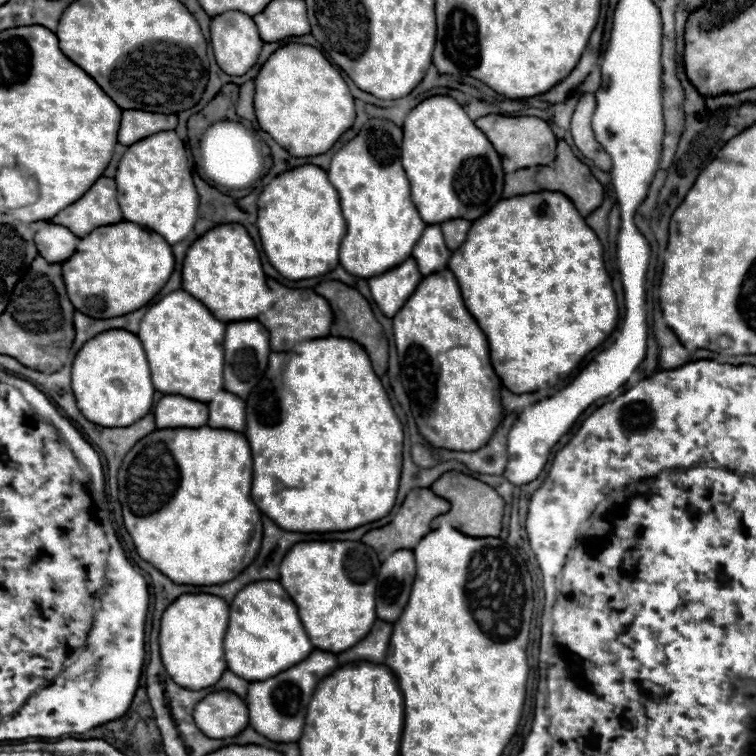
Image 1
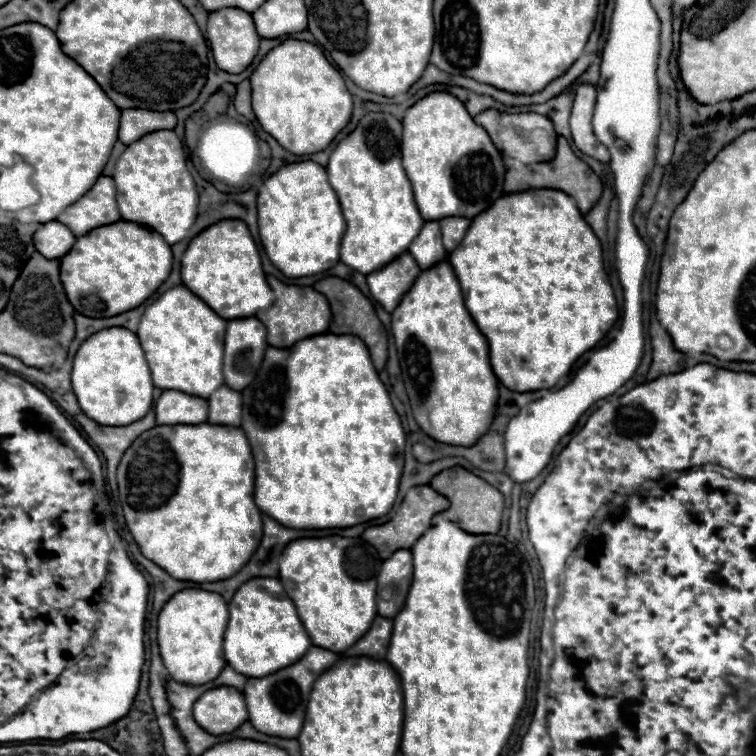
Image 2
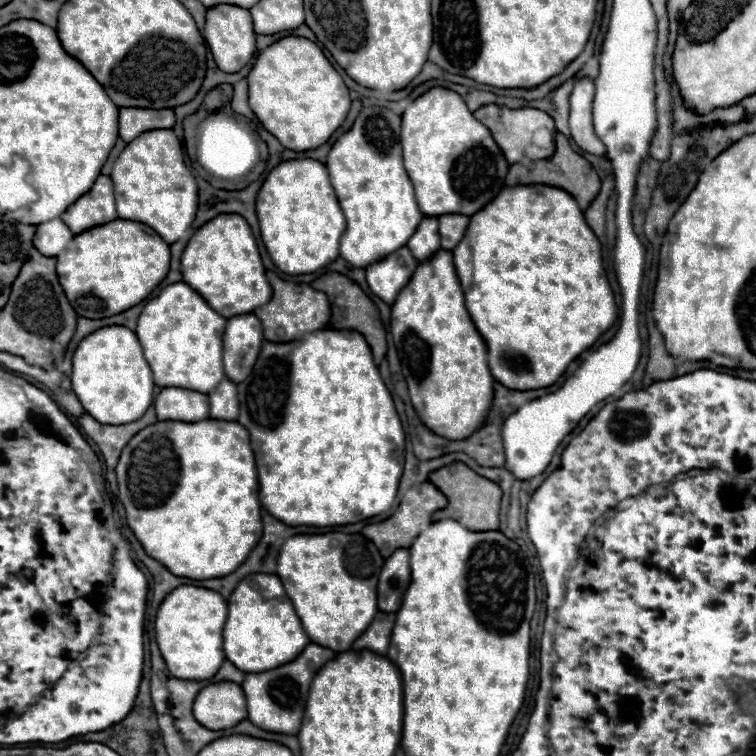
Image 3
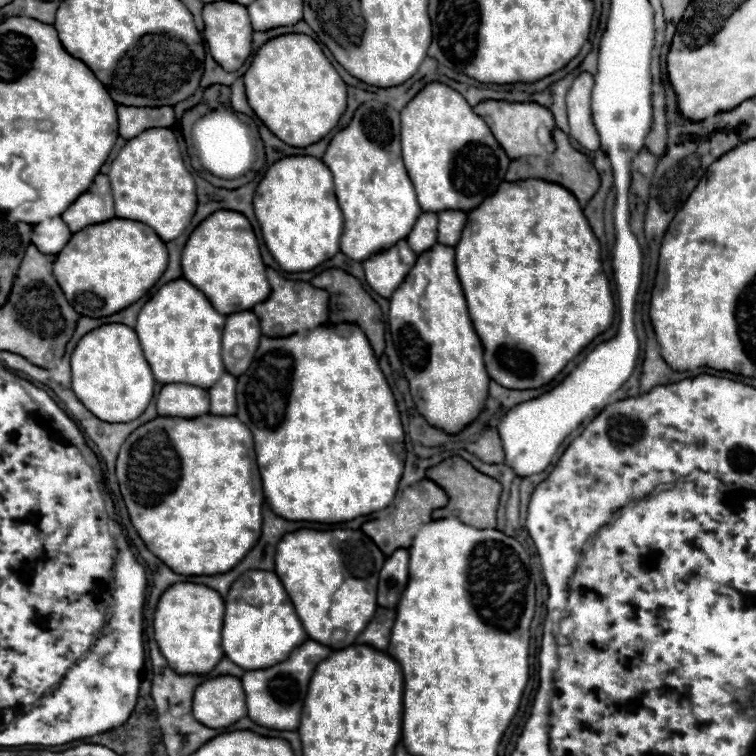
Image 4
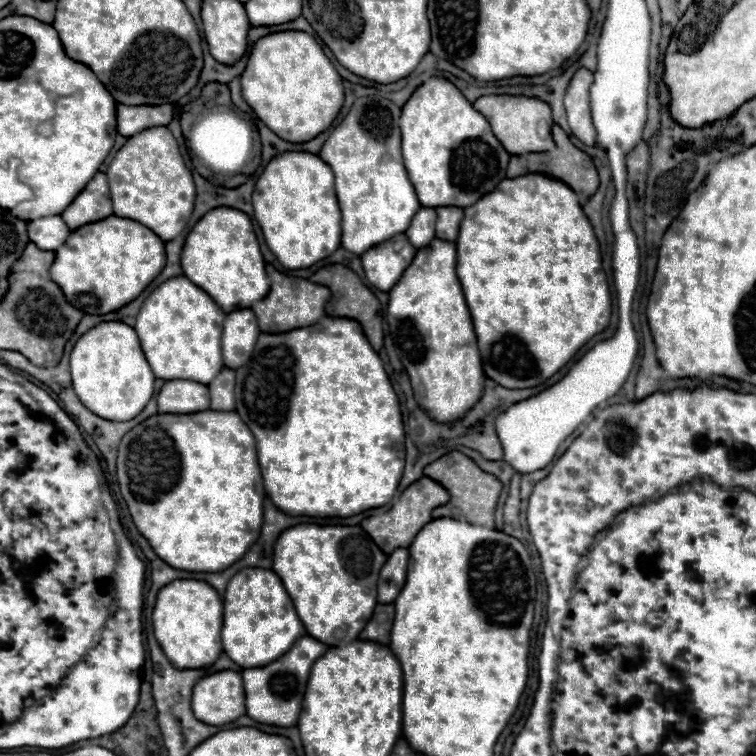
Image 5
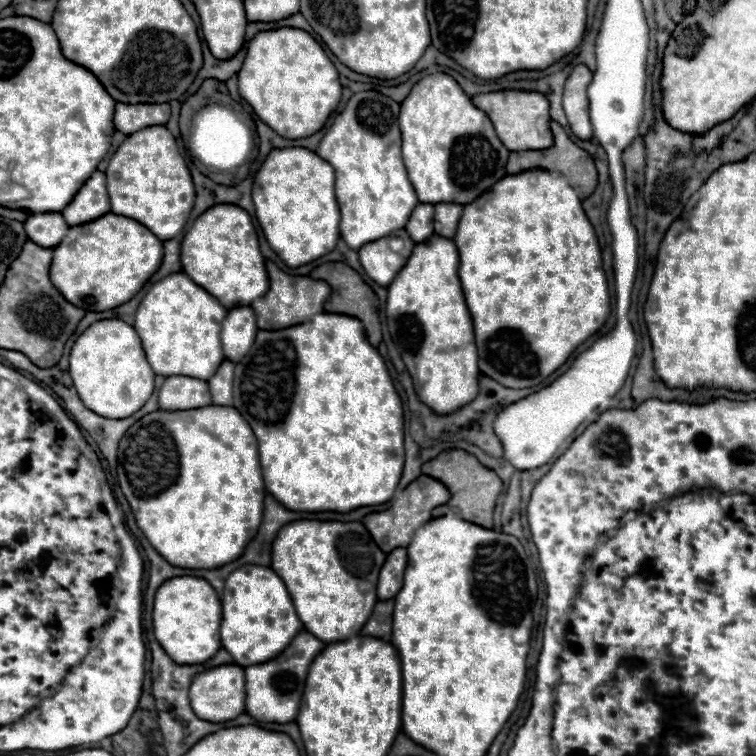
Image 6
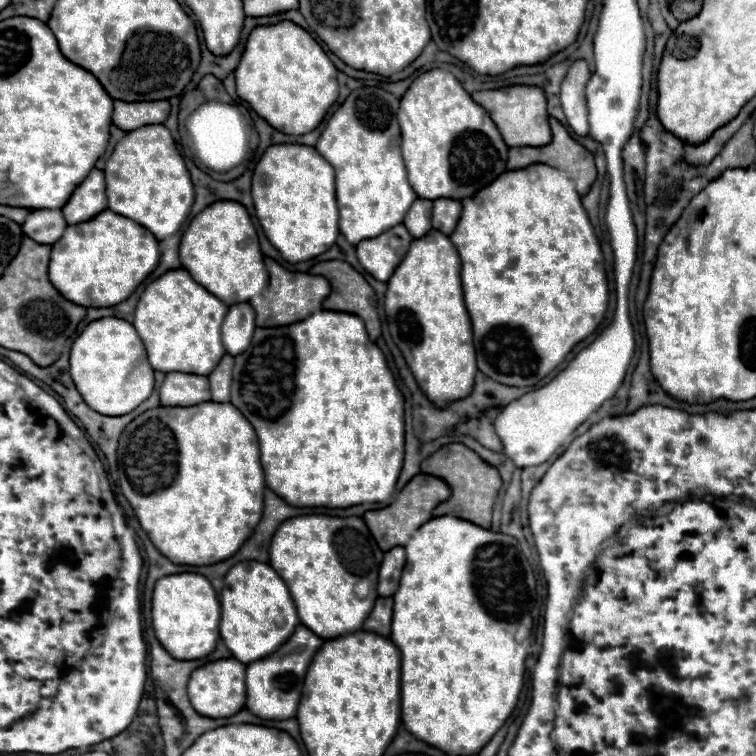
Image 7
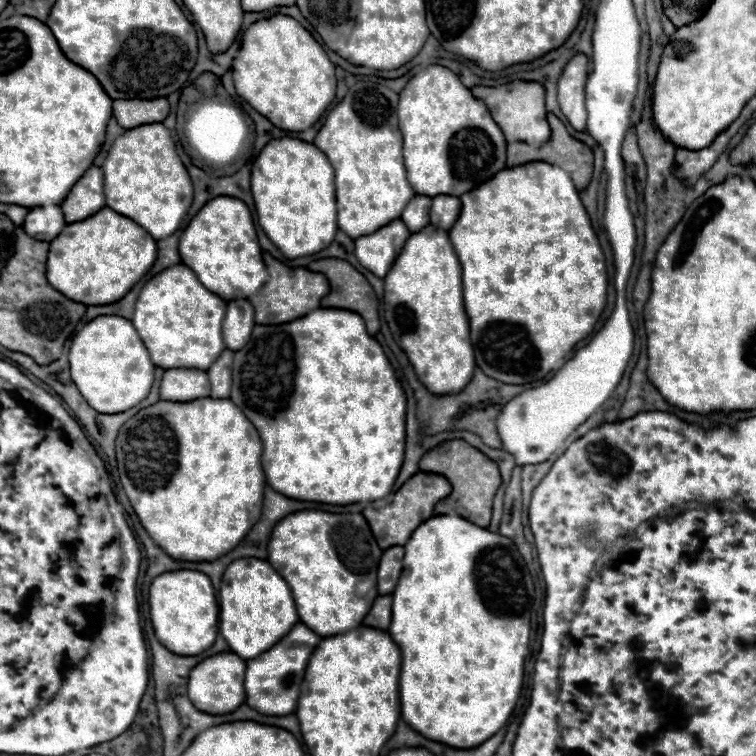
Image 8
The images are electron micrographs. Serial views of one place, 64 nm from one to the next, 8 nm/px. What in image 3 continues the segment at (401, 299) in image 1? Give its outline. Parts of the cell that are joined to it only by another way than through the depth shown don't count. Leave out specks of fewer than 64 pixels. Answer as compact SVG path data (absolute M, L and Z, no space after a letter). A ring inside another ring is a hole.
M402 246L390 256L370 264L366 268L366 282L378 298L382 298L386 304L392 304L398 296L398 290L402 290L406 280L410 280L414 274L416 266L418 260L406 246Z

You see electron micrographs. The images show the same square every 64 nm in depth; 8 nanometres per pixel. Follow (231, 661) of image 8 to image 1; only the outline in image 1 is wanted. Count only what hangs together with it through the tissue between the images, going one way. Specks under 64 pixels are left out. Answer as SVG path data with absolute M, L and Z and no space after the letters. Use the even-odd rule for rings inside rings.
M230 690L212 692L194 706L194 722L206 736L214 736L216 740L232 738L248 726L248 708Z

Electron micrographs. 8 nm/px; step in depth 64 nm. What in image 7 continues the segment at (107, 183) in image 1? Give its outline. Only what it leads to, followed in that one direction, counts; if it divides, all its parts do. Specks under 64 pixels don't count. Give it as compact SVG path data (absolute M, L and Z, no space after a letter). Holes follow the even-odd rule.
M92 170L82 184L74 190L74 196L62 206L62 214L68 224L78 224L94 218L106 210L106 190L104 190L104 172Z

